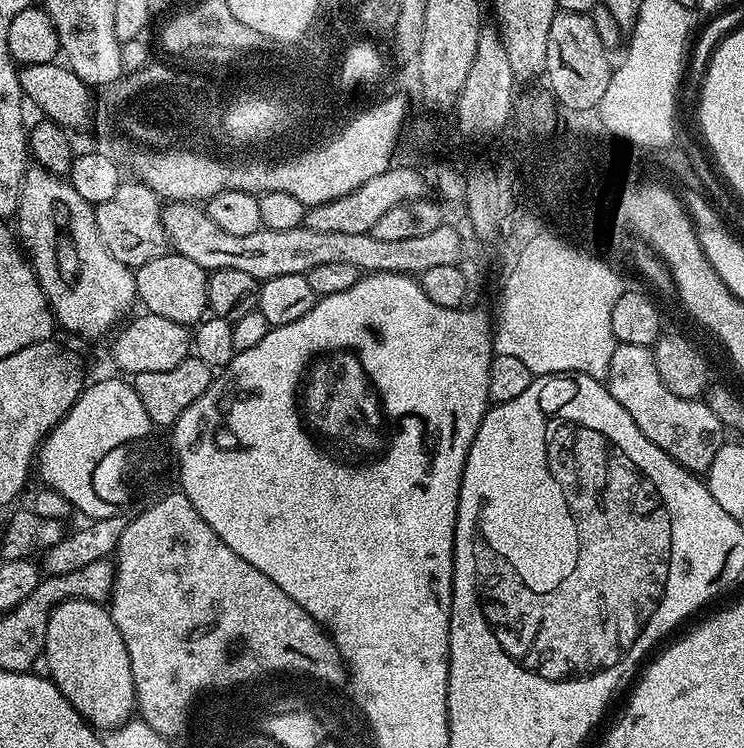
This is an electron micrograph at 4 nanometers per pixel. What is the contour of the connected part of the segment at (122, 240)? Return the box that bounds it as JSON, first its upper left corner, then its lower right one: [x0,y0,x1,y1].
[95,182,170,270]

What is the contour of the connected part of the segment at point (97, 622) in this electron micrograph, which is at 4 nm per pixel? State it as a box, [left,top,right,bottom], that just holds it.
[42,600,136,730]

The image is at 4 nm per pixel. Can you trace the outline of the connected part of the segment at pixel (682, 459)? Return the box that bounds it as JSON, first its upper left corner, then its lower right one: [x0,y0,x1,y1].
[606,343,726,473]

